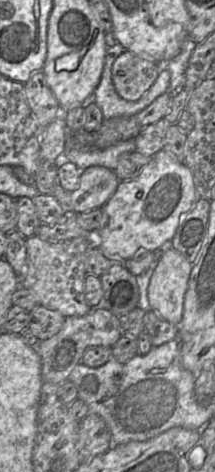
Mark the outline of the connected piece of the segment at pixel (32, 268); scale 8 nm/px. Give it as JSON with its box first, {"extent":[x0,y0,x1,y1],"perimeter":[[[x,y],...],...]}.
{"extent":[18,235,93,317],"perimeter":[[[36,235],[26,238],[26,274],[18,277],[18,284],[36,297],[38,305],[57,311],[64,317],[87,314],[93,309],[84,295],[85,256],[90,246],[88,238],[81,237],[54,243]]]}

